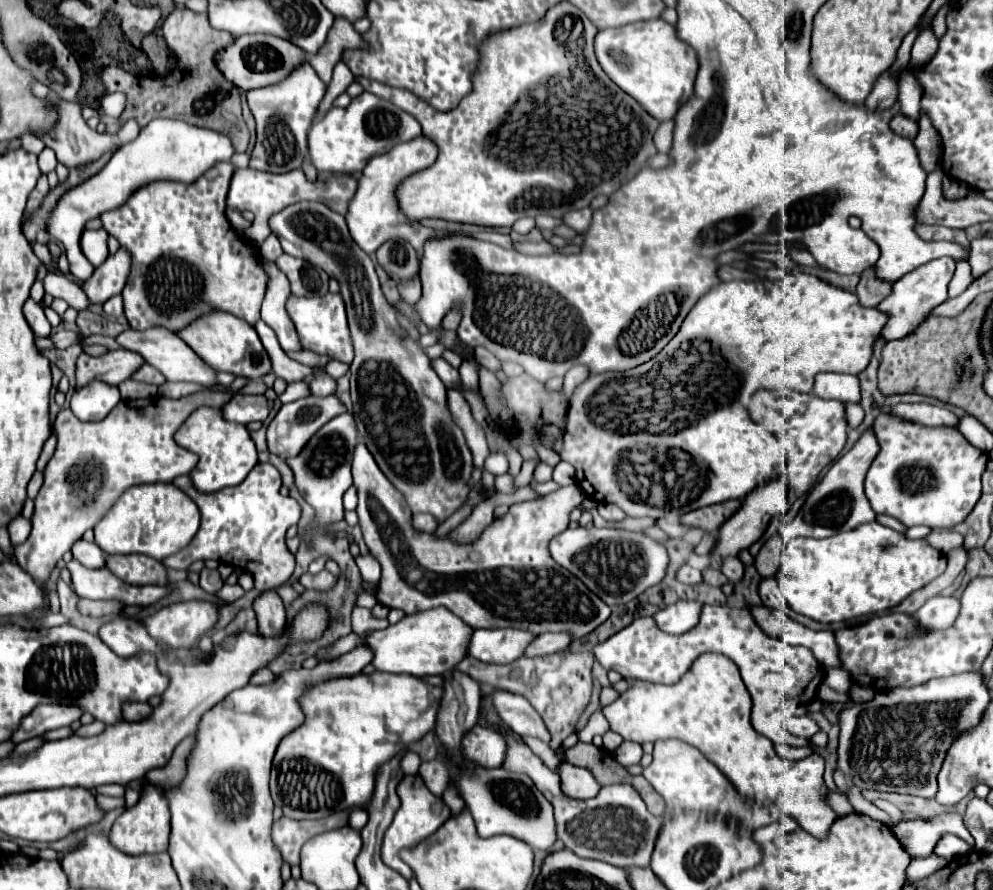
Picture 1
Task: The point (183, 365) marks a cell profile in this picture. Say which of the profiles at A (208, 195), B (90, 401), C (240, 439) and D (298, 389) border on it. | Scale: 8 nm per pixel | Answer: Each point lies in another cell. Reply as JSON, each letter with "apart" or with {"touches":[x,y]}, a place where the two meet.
{"A":{"touches":[153,327]},"B":"apart","C":"apart","D":"apart"}

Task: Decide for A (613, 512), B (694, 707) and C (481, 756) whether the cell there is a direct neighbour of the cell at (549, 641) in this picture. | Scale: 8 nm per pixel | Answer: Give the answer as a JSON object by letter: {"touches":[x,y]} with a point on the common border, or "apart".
{"A":"apart","B":"apart","C":"apart"}

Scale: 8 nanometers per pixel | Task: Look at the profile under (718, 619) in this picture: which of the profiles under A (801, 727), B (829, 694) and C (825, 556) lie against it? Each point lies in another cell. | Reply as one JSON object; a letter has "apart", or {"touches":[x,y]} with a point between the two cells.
{"A":{"touches":[797,735]},"B":{"touches":[817,690]},"C":"apart"}

